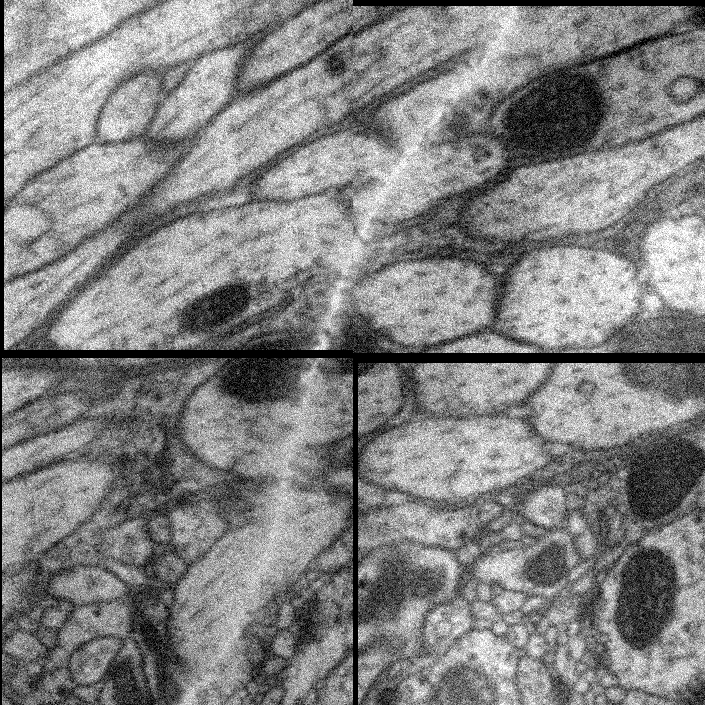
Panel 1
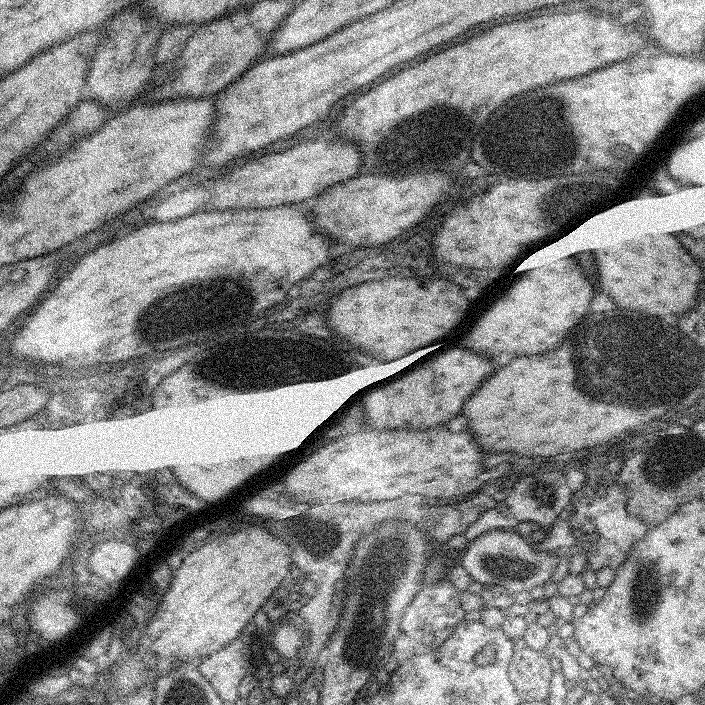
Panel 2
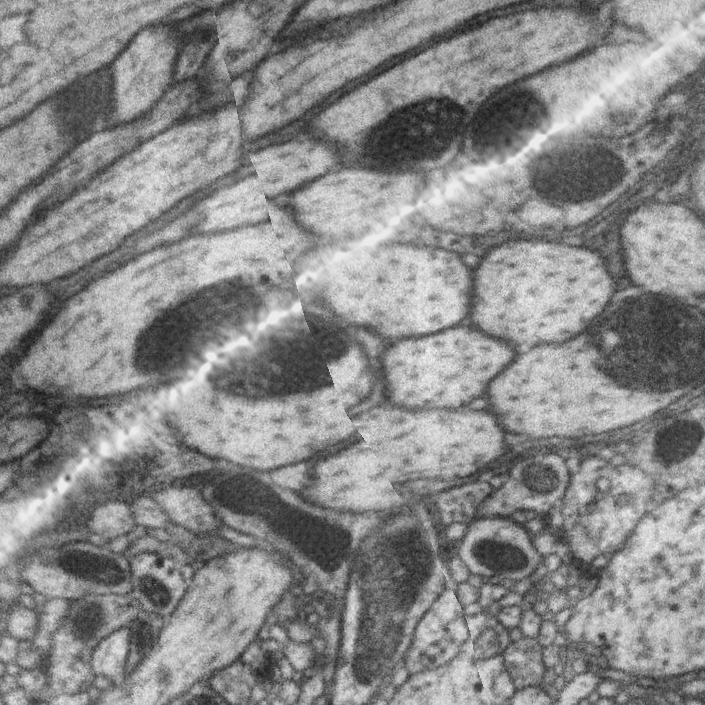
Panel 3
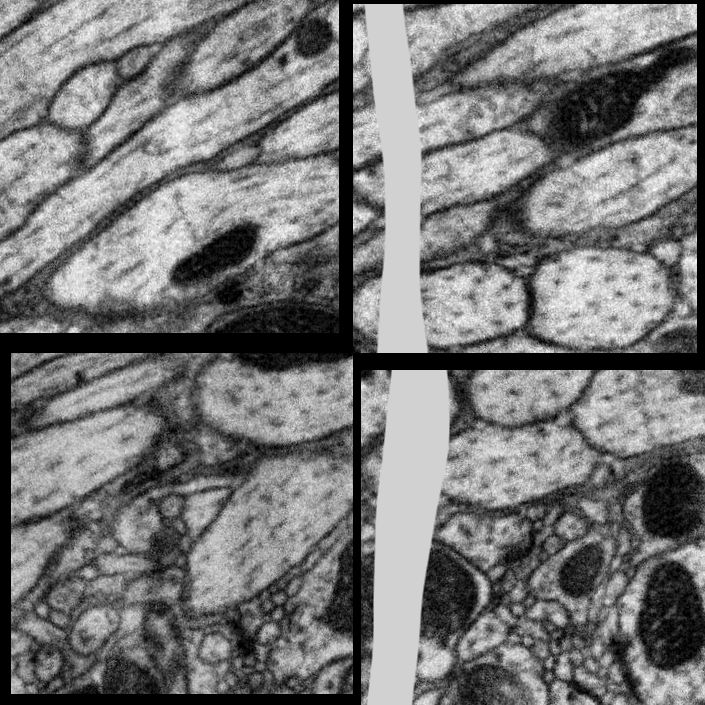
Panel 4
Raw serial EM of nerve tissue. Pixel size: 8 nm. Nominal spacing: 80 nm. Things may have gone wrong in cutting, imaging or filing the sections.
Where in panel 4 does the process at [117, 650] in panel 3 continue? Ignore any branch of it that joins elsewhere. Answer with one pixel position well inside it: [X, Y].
[91, 629]

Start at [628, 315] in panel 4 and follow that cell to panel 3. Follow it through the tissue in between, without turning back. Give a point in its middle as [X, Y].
[526, 292]

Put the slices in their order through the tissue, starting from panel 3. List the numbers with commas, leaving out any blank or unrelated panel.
3, 2, 1, 4

